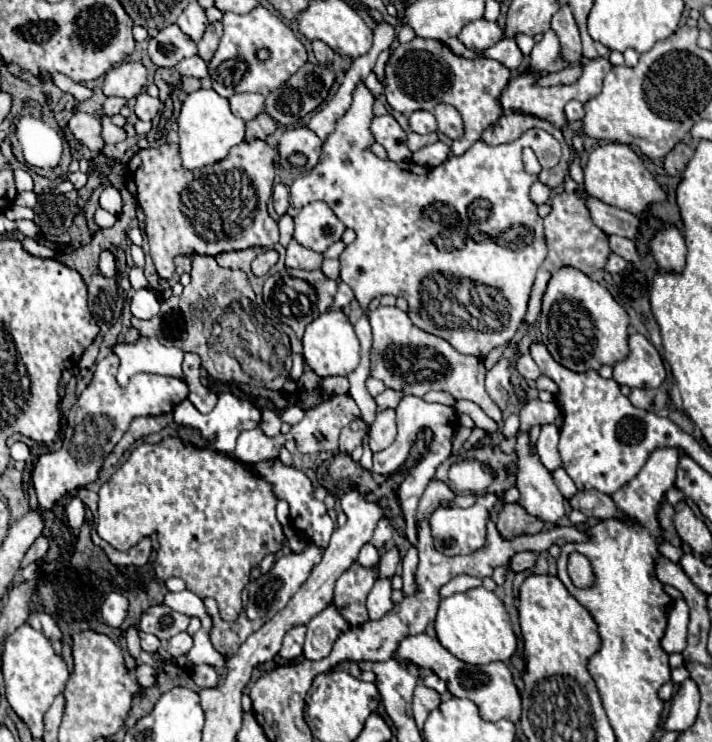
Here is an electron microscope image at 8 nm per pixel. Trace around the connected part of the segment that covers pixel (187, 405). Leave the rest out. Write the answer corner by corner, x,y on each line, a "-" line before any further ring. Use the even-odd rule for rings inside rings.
223,392
223,394
219,394
217,406
209,414
201,414
188,399
185,399
173,410
173,420
179,426
187,426
187,428
199,430
201,436
207,440
205,448
215,450
215,452
221,452
221,454
233,458
233,450
235,450
237,436
243,430
251,430
251,428
257,428
259,426
261,410
255,408
249,400
241,400
241,398
237,398
237,396
229,394
229,392

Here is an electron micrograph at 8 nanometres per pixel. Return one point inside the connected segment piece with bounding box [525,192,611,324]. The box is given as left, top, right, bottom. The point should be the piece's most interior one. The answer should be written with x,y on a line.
572,240

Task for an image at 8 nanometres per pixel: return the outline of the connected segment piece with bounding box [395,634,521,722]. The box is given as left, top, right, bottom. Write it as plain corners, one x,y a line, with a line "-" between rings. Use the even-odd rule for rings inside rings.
417,634
417,636
407,636
403,640
403,644
399,644
397,648
397,658
401,658
403,662
413,662
421,668
429,668
433,670
449,688
449,692
457,698
467,698
471,702
477,704
481,718
497,722
497,720
511,720
517,722
521,718
521,698
519,692
513,684
513,676
509,672
509,668
503,662
491,662
491,664
481,664
481,666
473,666
467,664
459,658
455,658
449,650
445,650
439,640
429,638
427,634

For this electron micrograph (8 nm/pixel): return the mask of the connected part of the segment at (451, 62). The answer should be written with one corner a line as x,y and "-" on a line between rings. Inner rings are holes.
415,36
407,44
397,44
391,62
385,64
385,98
391,110
397,112
415,112
415,110
433,110
439,102
447,102
459,110
465,122
463,142
451,144
451,156
465,154
479,138
481,130
501,118
503,110
499,104
501,90
509,82
509,68
497,60
475,58
467,60
455,56
447,44
439,40

